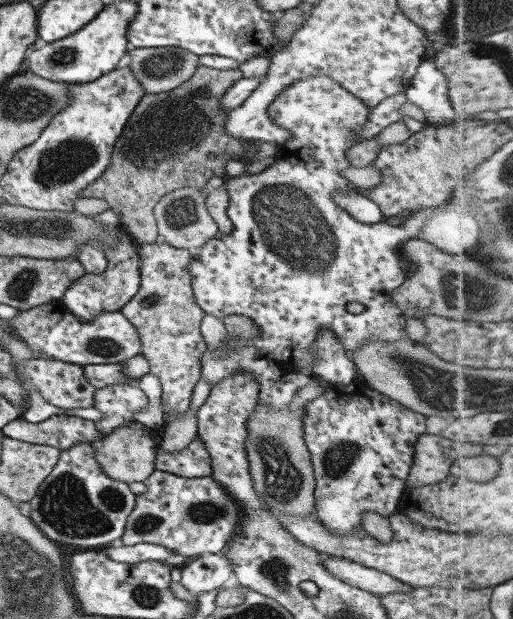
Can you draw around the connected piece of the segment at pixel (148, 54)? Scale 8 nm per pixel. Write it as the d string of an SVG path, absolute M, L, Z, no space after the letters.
M180 47L131 49L124 61L146 94L171 91L191 79L200 56Z

